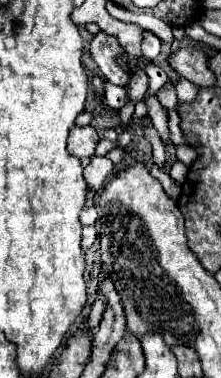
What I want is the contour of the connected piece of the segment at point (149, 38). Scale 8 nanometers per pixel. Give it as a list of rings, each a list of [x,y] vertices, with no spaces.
[[[143,29],[143,41],[141,41],[143,57],[147,57],[147,59],[153,61],[159,55],[159,47],[161,47],[161,39],[153,31]]]

